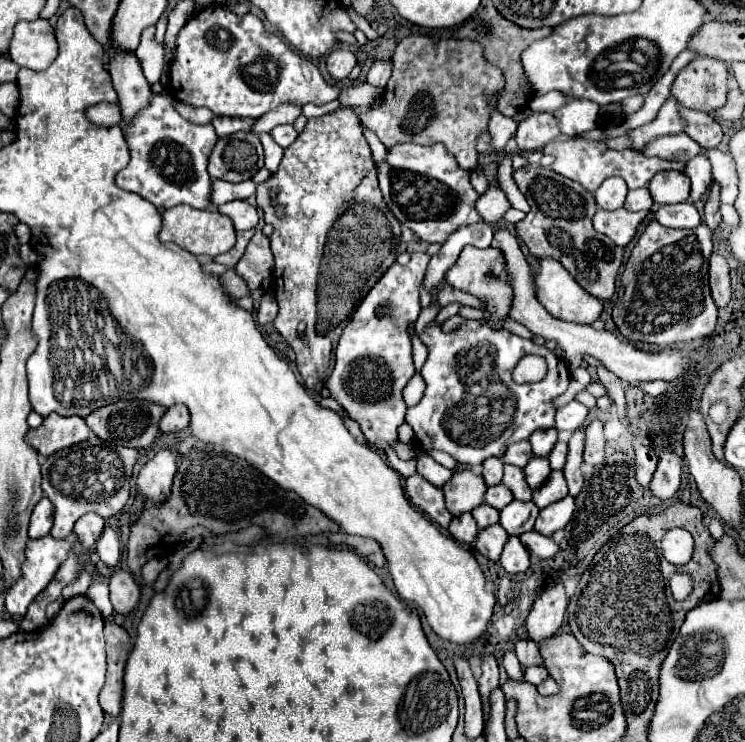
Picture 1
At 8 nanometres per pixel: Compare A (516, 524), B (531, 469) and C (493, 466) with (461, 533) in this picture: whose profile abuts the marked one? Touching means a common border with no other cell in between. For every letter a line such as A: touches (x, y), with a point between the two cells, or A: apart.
A: apart
B: apart
C: apart

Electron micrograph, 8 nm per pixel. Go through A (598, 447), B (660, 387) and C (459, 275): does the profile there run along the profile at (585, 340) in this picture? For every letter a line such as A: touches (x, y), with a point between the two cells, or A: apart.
A: apart
B: touches (653, 380)
C: touches (505, 276)

